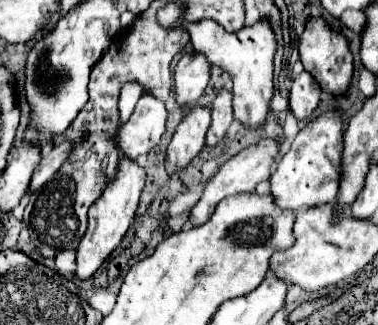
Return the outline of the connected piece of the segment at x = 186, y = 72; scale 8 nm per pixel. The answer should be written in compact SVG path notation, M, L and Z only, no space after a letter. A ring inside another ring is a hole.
M187 52L175 66L173 80L175 80L175 96L179 104L195 102L209 84L211 78L211 62L207 56L197 52Z

